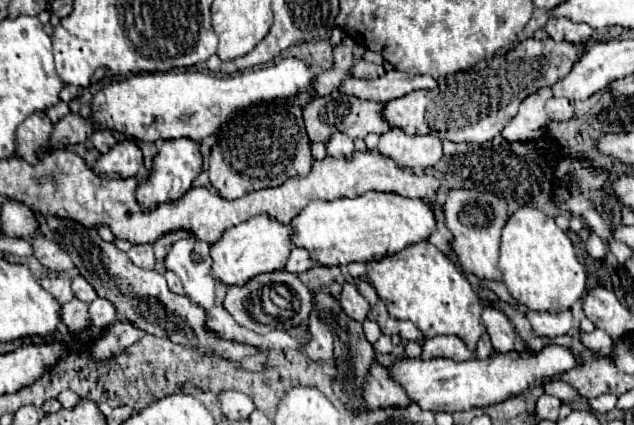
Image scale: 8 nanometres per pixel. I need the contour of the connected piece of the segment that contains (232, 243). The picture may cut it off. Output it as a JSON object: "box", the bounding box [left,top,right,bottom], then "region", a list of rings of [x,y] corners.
{"box":[211,215,293,285],"region":[[[267,215],[253,217],[251,221],[225,231],[223,237],[211,245],[213,279],[221,281],[223,285],[245,285],[245,281],[253,279],[255,275],[283,269],[291,249],[293,249],[293,243],[291,243],[289,225],[281,225]]]}

